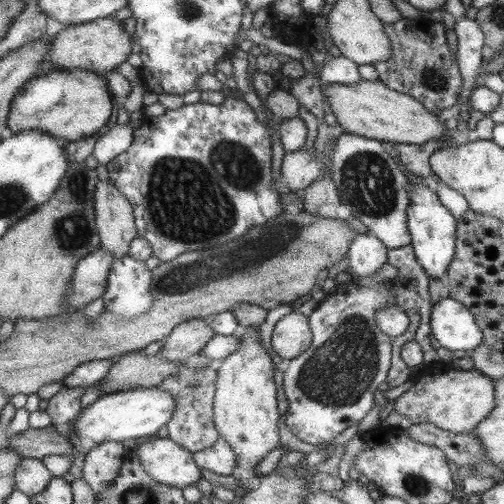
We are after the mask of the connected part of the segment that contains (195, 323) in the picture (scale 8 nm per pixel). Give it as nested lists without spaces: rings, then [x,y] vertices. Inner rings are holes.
[[[206,319],[184,320],[164,338],[163,346],[159,348],[157,355],[167,361],[185,361],[199,353],[214,335]]]

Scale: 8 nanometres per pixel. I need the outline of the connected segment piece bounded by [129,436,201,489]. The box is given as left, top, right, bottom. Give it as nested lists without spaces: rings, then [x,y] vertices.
[[[154,436],[129,454],[137,457],[147,474],[163,485],[182,489],[201,479],[192,453],[169,438]]]

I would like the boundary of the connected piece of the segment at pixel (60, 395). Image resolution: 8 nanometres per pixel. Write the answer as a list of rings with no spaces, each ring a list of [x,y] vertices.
[[[79,387],[62,388],[49,398],[45,411],[51,418],[50,424],[62,428],[66,426],[69,420],[73,420],[81,410],[79,398],[81,398],[81,388]]]

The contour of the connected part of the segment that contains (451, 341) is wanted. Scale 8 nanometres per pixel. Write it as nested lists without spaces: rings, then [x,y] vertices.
[[[441,298],[430,304],[429,330],[439,346],[446,350],[473,350],[482,342],[482,331],[475,322],[474,315],[452,298]]]

